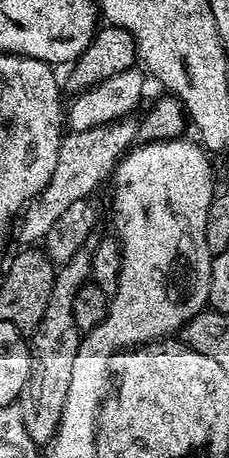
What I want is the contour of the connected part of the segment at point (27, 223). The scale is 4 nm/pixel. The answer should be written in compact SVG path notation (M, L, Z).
M125 117L108 123L105 127L94 129L82 129L81 131L69 130L60 140L58 149L58 165L54 169L54 177L42 189L42 193L36 196L27 207L24 208L18 219L18 231L20 227L21 244L39 244L50 233L50 228L66 208L74 205L79 199L87 200L88 194L109 176L121 157L129 150L129 147L137 140L138 123L135 118Z

